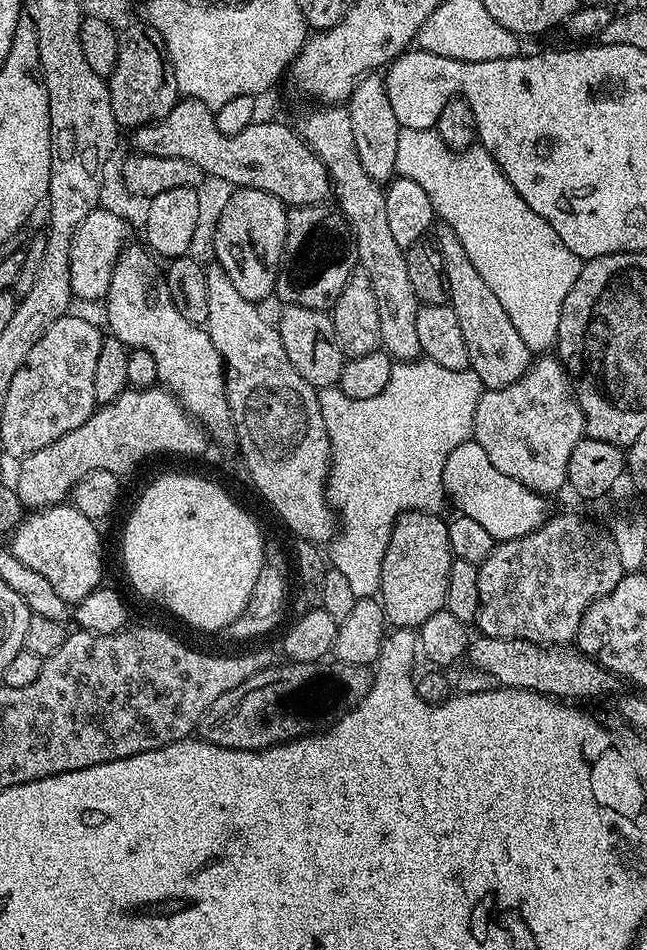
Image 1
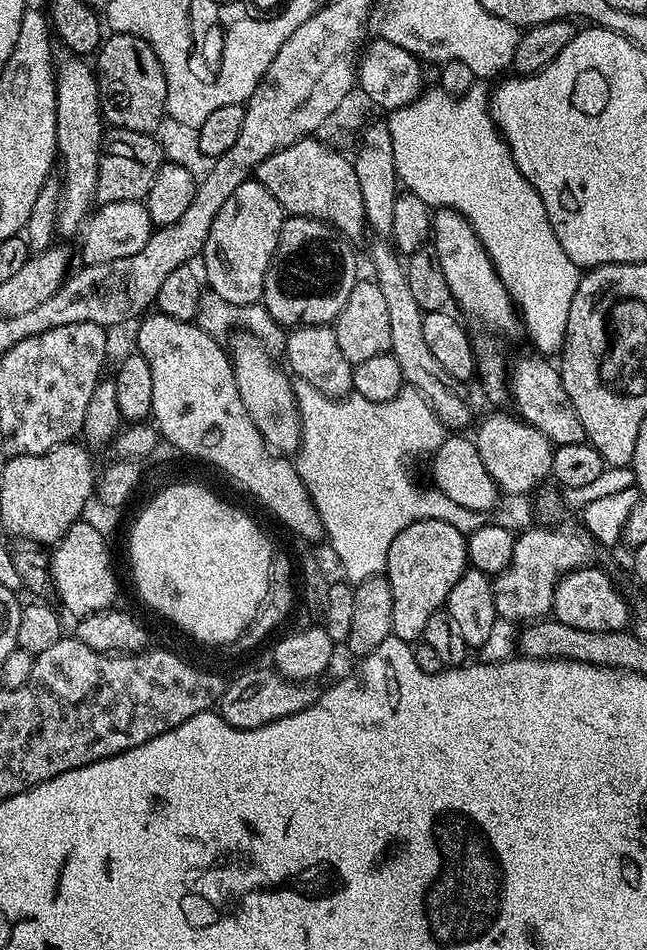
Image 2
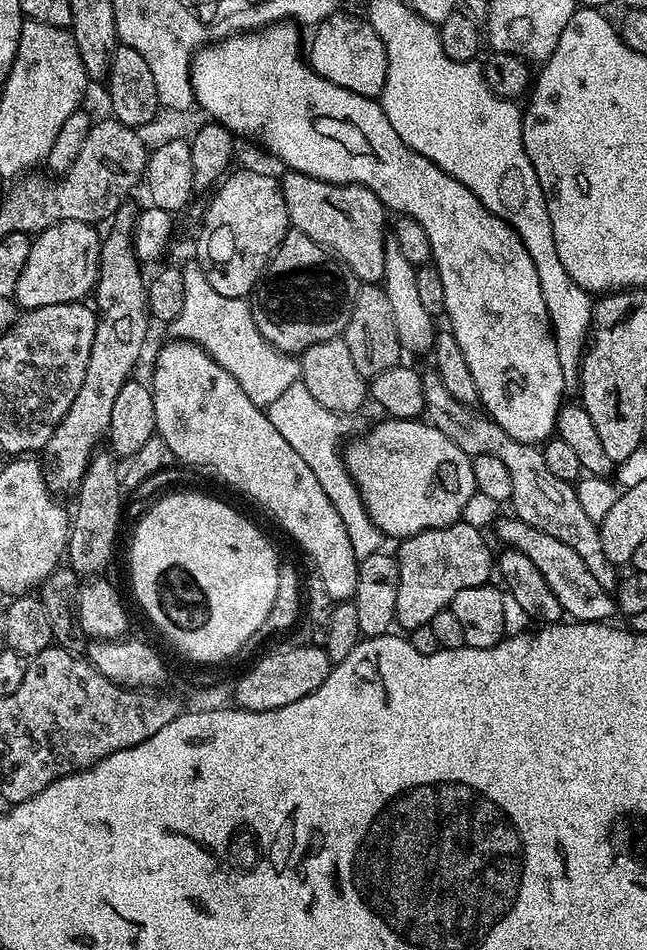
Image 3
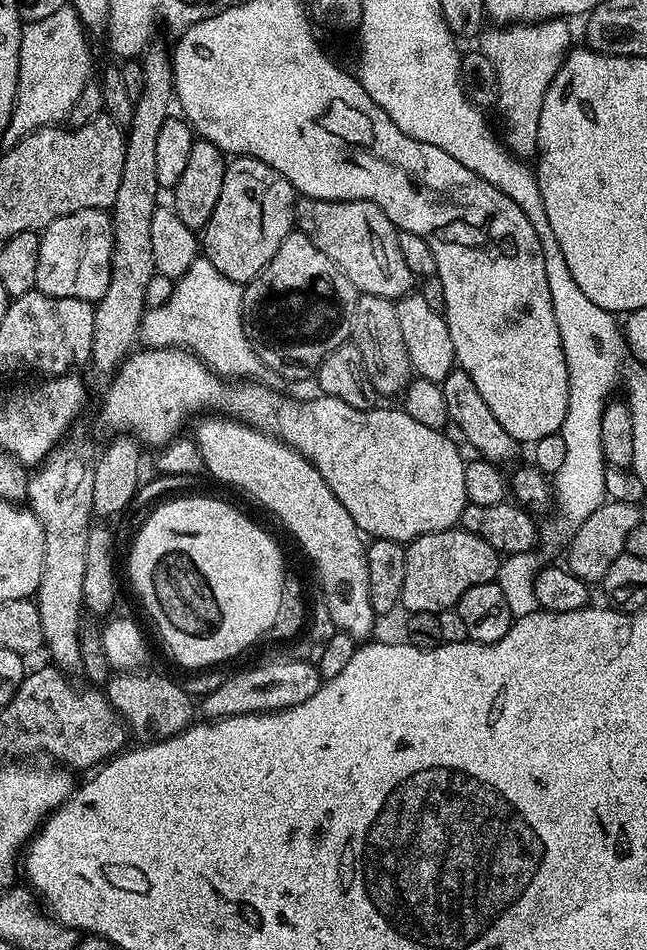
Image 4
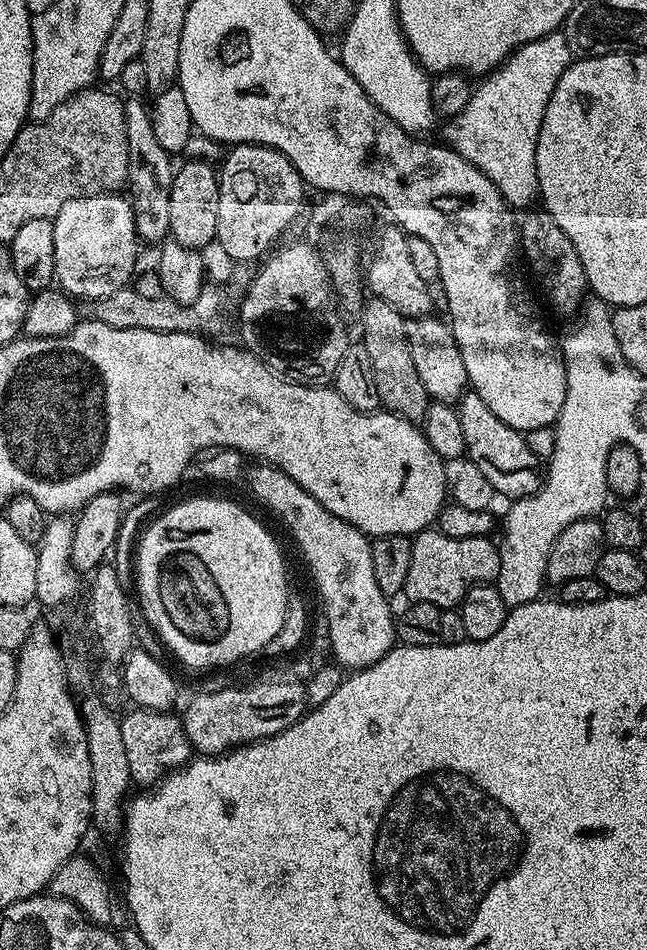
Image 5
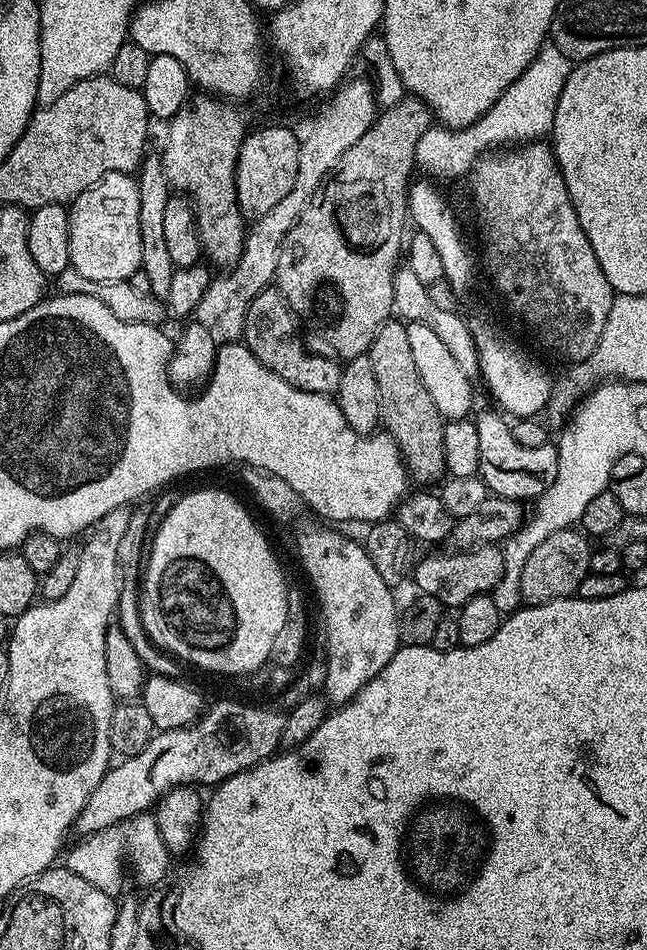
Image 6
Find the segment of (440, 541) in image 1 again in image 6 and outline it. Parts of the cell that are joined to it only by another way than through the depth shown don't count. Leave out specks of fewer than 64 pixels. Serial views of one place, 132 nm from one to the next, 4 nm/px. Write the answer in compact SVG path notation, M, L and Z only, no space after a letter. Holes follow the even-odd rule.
M484 544L481 548L470 548L467 552L449 554L440 552L437 556L428 556L414 568L414 580L425 596L438 598L449 609L459 609L460 605L470 602L470 598L491 593L502 578L504 554L496 544Z

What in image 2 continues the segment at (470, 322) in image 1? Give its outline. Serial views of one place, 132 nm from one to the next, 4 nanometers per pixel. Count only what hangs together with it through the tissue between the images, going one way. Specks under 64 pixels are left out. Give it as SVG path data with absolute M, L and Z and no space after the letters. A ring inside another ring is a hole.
M531 355L518 357L516 365L510 368L510 400L516 403L519 419L546 434L553 445L585 443L588 435L562 386L559 367L547 356Z

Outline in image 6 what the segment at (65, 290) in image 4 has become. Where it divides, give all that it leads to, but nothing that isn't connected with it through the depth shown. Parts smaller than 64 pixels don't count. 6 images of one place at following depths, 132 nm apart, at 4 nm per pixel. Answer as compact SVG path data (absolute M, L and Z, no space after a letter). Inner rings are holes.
M126 172L106 174L71 201L70 267L90 282L118 282L141 271L142 230L138 230L138 186Z

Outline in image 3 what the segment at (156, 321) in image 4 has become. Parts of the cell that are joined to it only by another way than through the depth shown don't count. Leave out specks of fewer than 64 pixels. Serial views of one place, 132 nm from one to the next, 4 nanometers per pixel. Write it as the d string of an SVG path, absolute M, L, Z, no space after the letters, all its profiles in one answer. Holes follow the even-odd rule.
M189 262L188 265L183 265L182 271L186 295L178 318L174 318L170 325L171 335L175 339L196 344L203 352L208 352L210 358L214 358L214 362L218 362L218 366L222 366L222 370L229 372L238 382L238 386L246 390L246 398L250 398L250 402L255 404L267 406L270 402L275 402L289 386L300 383L299 359L287 352L277 352L274 346L266 342L266 338L262 338L262 334L258 334L258 326L254 326L252 305L247 299L226 298L226 294L218 294L218 290L214 290L214 286L206 282L206 274L202 274L202 266L198 263Z

